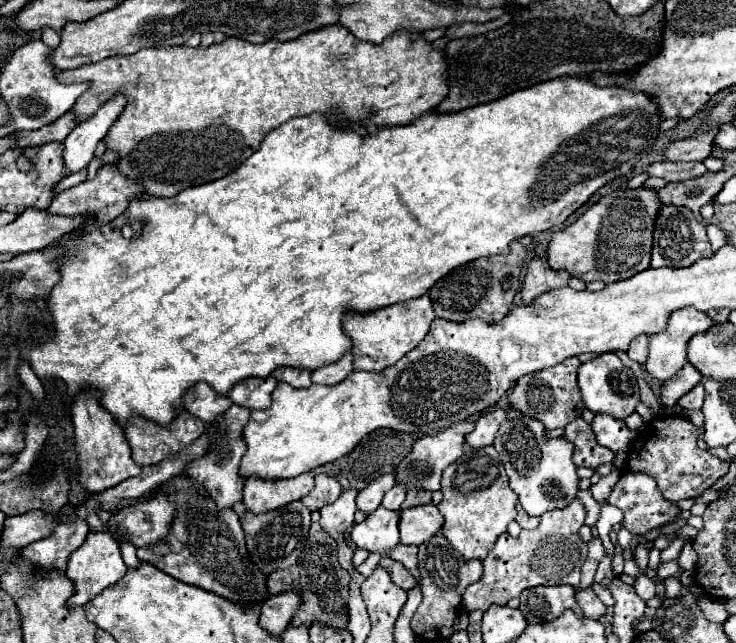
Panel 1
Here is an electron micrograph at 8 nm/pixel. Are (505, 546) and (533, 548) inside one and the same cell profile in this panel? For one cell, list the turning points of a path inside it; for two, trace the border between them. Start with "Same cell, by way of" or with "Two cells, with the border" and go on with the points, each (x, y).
Same cell, by way of (519, 548)

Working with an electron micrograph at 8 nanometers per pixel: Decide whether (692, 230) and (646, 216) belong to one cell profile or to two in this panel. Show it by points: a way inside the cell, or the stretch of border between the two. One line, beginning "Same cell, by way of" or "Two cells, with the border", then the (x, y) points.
Two cells, with the border (651, 266), (653, 234), (656, 219), (658, 218), (658, 215), (660, 214), (663, 205)

